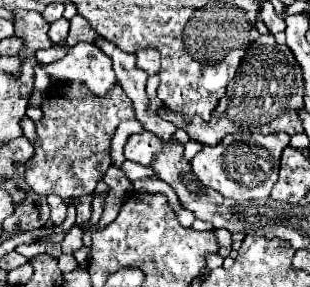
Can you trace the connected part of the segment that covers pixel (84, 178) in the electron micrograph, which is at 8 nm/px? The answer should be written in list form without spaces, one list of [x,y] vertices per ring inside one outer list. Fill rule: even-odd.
[[[55,81],[51,87],[59,87],[59,89],[53,89],[53,91],[47,91],[47,101],[45,101],[45,105],[41,107],[43,109],[43,119],[41,121],[37,121],[35,123],[35,127],[37,127],[37,143],[35,143],[35,155],[27,161],[27,171],[25,171],[25,181],[29,183],[29,187],[35,191],[35,193],[39,193],[39,195],[59,195],[59,197],[63,197],[63,199],[75,199],[75,197],[81,197],[81,195],[91,195],[93,193],[93,189],[95,189],[95,185],[97,185],[97,181],[99,179],[103,179],[103,175],[105,175],[105,171],[111,167],[111,157],[109,157],[109,149],[111,149],[111,139],[113,139],[113,133],[115,133],[115,129],[117,129],[117,125],[121,123],[121,121],[125,121],[125,119],[135,119],[135,109],[131,107],[131,99],[127,99],[127,95],[123,95],[123,89],[119,87],[119,83],[105,95],[105,97],[97,97],[97,95],[91,95],[91,93],[81,93],[79,89],[83,89],[83,83],[71,83],[71,81]],[[69,87],[77,87],[77,95],[75,97],[71,97],[73,93],[69,91]]]

